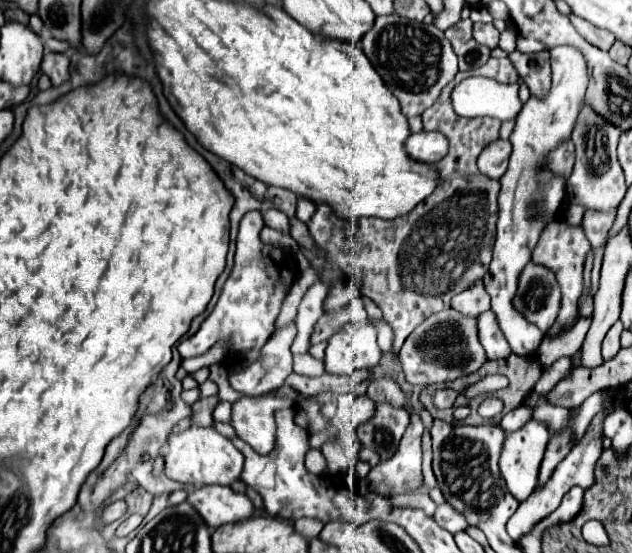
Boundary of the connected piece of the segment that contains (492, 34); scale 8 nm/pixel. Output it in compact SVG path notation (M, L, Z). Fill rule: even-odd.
M474 23L474 29L472 29L472 35L474 39L480 43L480 45L486 45L490 49L498 47L498 31L494 25L484 25L484 23Z

